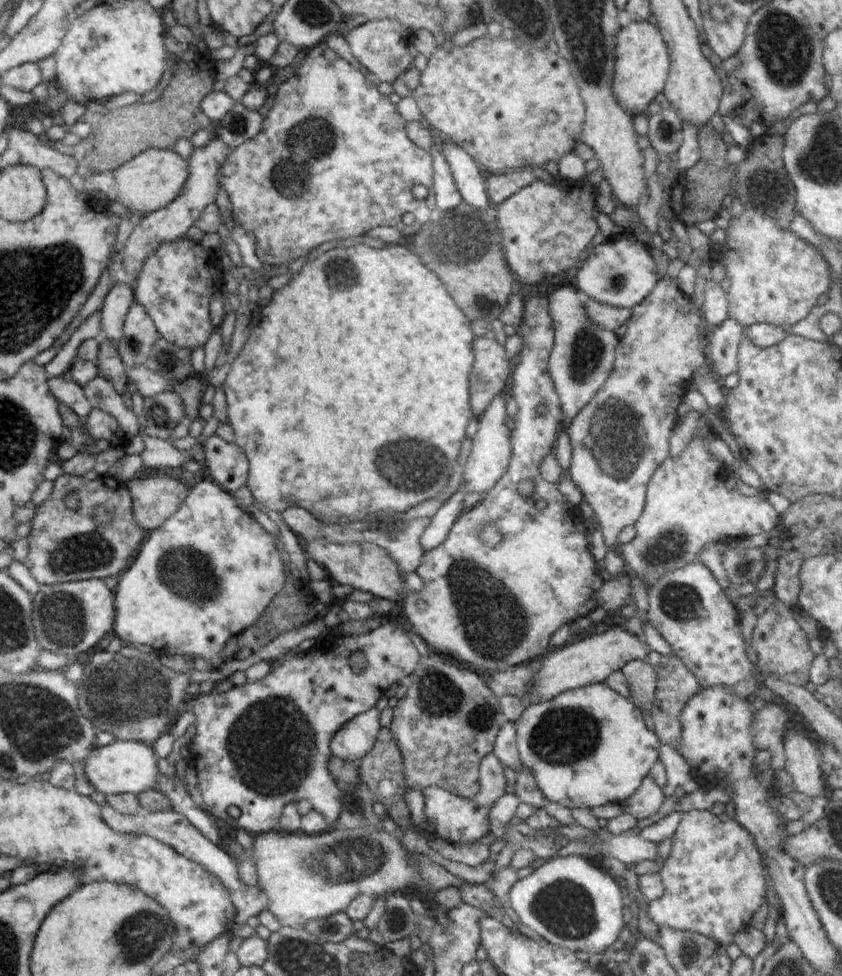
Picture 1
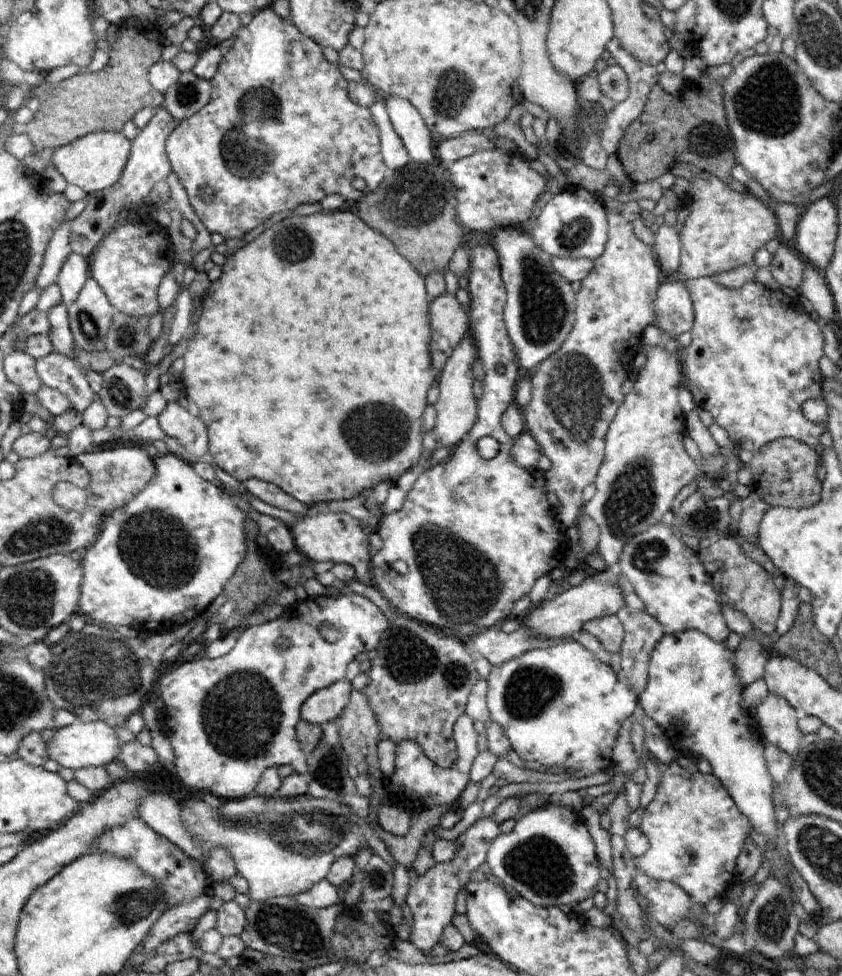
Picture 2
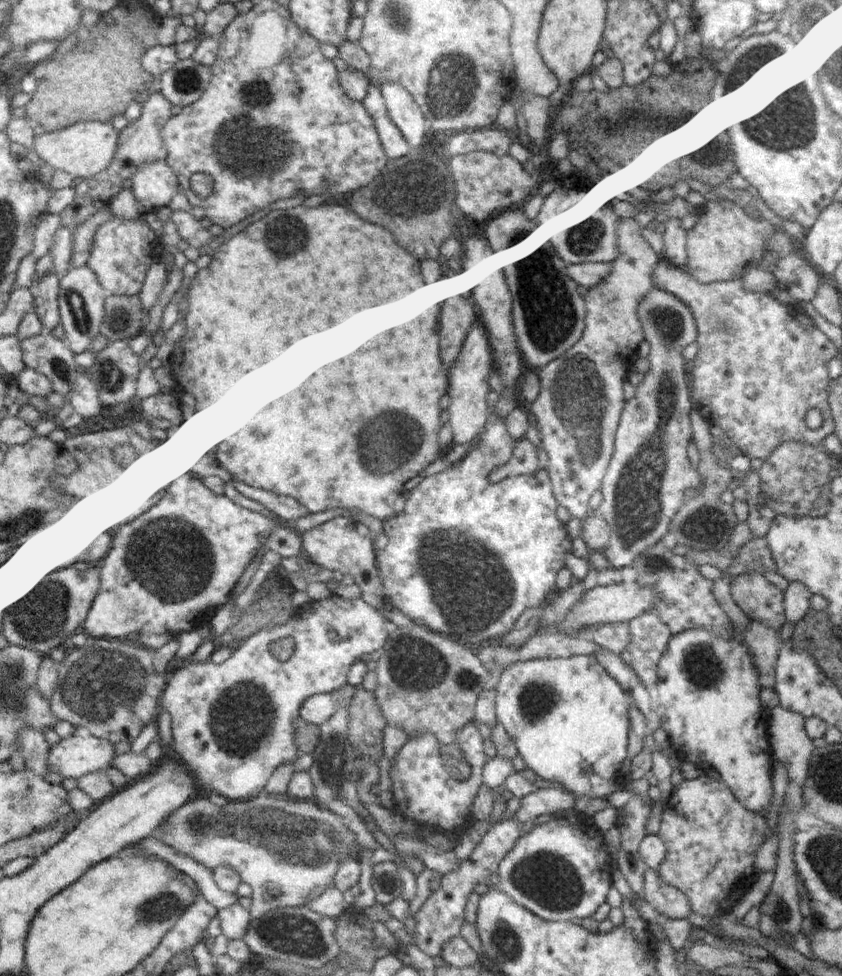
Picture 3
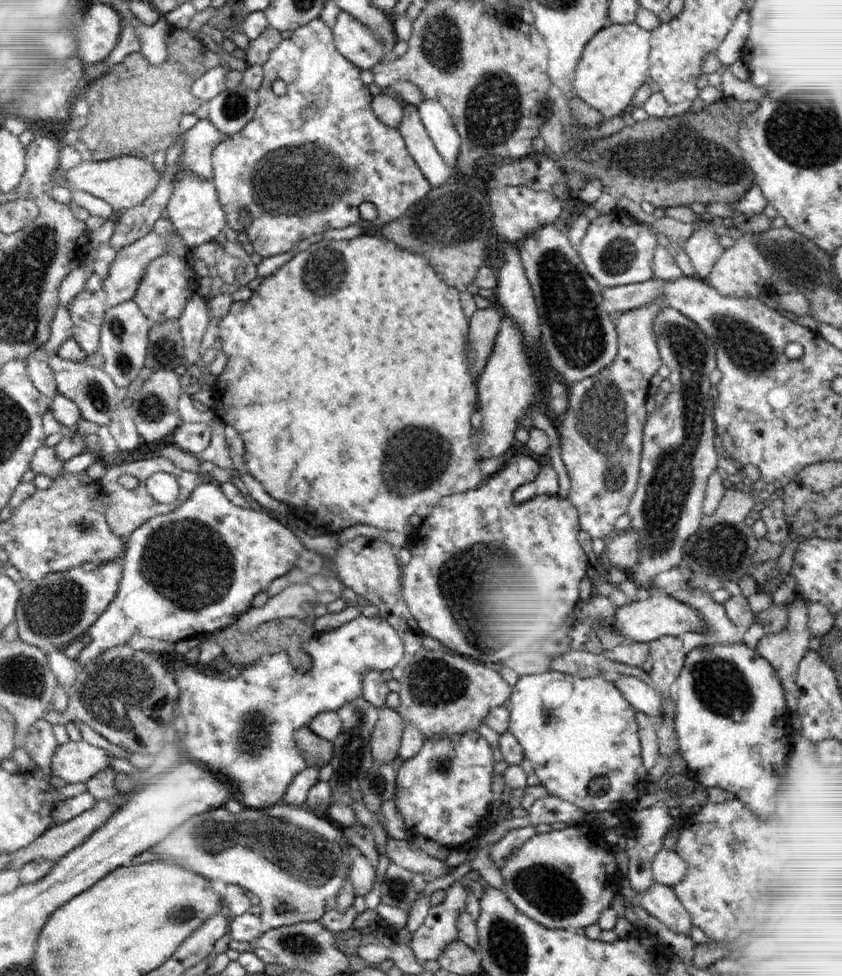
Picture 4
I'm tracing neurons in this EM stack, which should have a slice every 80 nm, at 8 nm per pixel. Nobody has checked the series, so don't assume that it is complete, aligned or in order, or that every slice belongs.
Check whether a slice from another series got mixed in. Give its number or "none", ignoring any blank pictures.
none

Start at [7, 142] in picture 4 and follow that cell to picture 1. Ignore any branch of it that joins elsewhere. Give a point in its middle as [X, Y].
[21, 194]

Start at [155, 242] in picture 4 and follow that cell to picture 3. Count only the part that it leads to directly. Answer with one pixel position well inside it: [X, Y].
[83, 237]

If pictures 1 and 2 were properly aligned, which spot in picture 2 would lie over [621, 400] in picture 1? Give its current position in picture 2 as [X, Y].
[576, 356]

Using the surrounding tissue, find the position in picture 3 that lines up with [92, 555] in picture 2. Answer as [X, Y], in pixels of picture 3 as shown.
[101, 568]

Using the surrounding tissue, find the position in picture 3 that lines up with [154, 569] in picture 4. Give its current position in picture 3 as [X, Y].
[140, 565]

